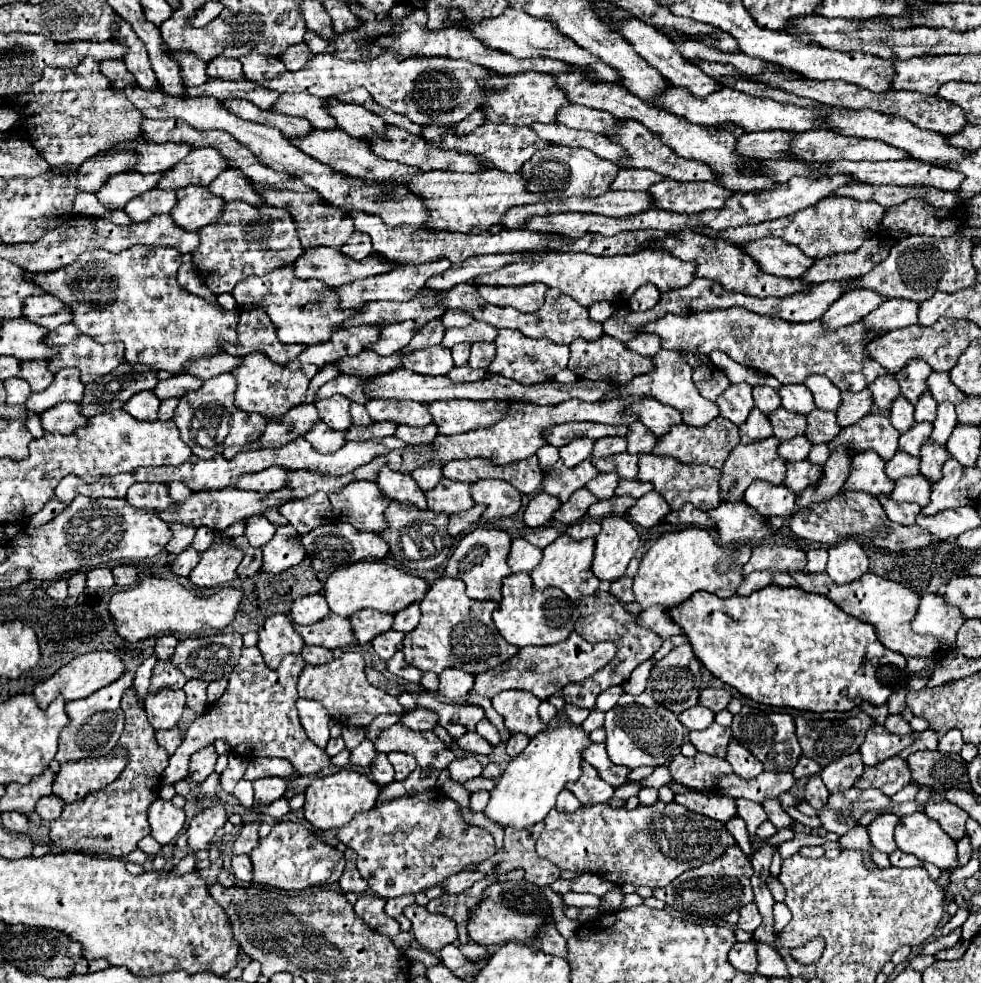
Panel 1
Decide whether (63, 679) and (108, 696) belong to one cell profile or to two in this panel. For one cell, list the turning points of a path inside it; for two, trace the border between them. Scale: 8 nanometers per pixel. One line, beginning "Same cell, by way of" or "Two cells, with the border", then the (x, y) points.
Two cells, with the border (66, 702), (84, 699), (96, 693), (99, 689), (111, 685), (126, 670)

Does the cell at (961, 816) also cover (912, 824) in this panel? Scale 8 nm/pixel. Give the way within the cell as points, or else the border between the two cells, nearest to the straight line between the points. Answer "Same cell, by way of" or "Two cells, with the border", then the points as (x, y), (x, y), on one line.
Two cells, with the border (924, 812), (931, 819), (933, 819), (933, 821), (939, 823), (941, 829), (943, 829), (945, 833), (948, 833), (954, 840), (956, 840)

